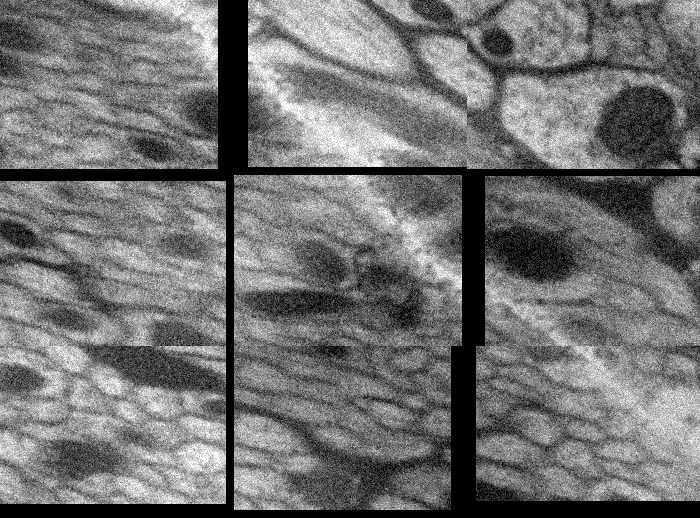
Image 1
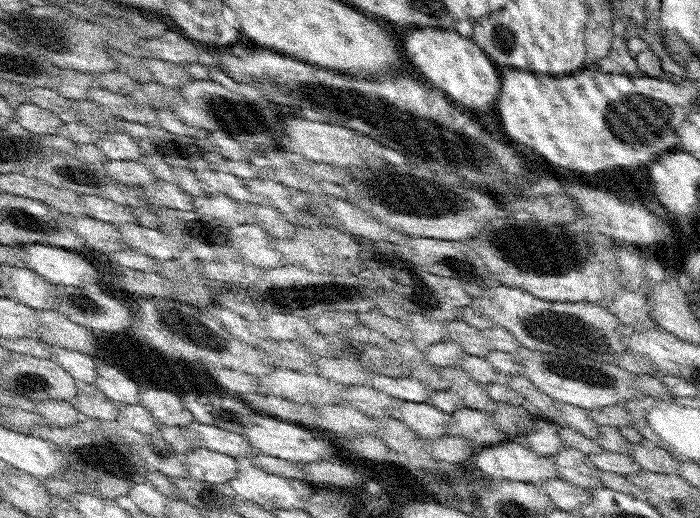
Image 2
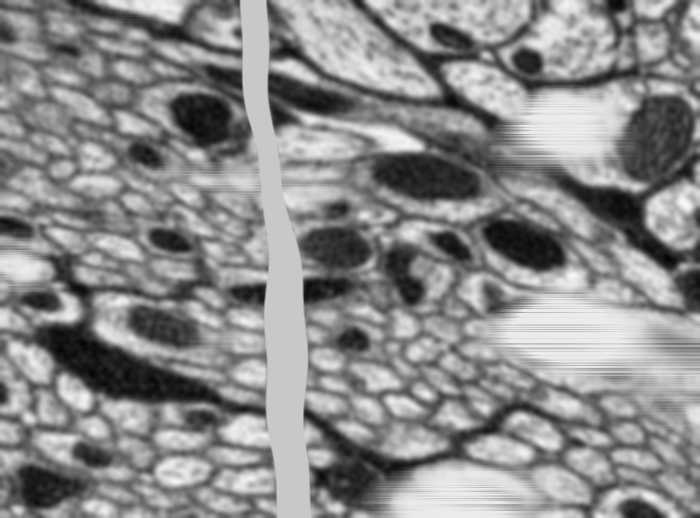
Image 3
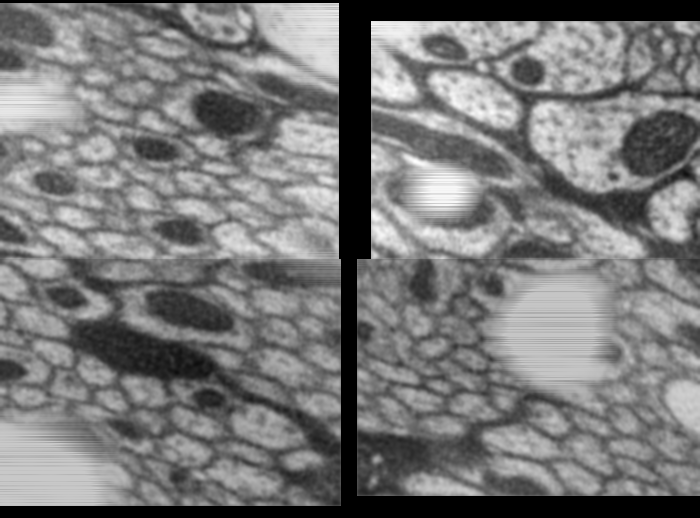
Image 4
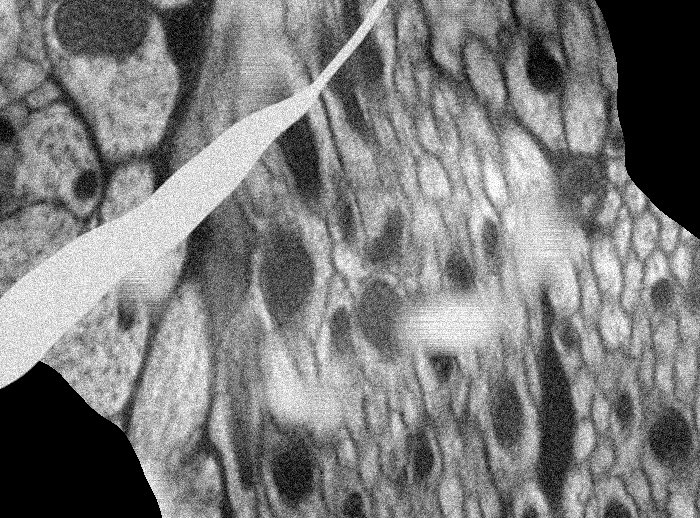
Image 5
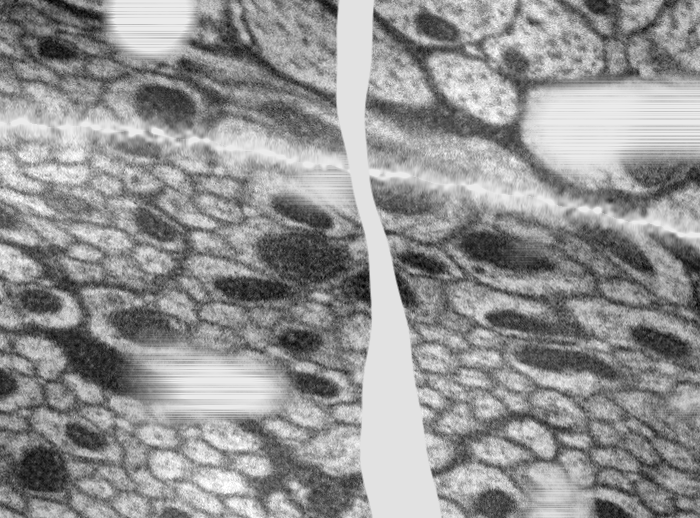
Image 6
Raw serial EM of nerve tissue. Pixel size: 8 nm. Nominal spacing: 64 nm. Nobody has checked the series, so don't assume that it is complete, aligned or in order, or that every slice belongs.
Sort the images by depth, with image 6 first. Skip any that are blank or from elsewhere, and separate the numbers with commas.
6, 5, 3, 1, 4, 2

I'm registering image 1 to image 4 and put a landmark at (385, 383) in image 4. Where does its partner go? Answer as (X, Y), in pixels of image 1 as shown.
(365, 399)

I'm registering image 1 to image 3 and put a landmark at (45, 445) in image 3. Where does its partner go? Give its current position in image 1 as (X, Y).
(76, 421)

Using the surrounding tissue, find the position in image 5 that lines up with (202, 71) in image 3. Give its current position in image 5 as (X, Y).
(250, 482)

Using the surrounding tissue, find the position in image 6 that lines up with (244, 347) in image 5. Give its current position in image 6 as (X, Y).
(310, 119)

